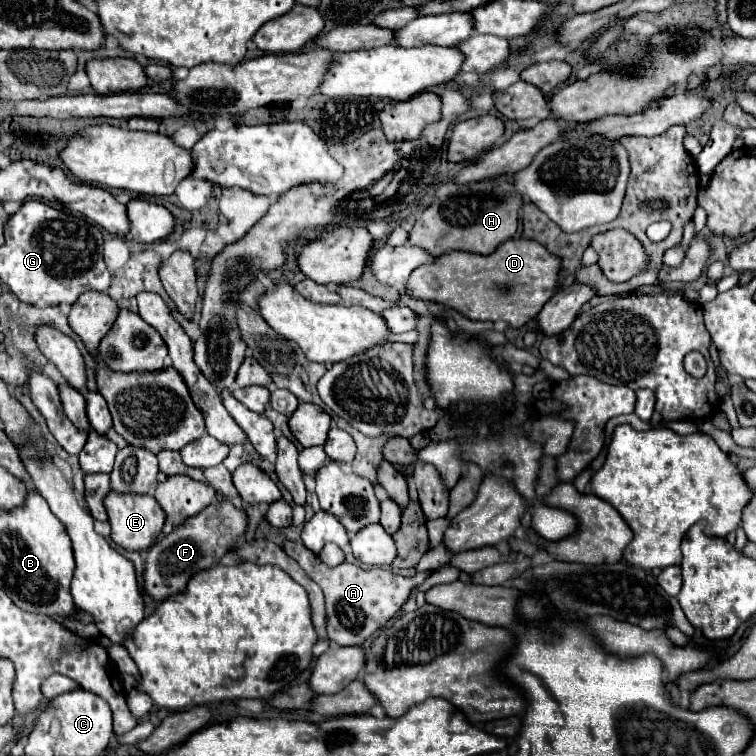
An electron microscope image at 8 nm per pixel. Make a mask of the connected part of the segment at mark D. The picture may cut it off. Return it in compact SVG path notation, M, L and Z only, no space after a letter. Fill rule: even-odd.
M510 239L492 255L474 255L451 251L432 263L420 265L410 275L410 295L422 301L442 303L464 313L468 319L506 321L522 327L532 321L544 303L560 287L560 257L552 255L544 245L528 239Z

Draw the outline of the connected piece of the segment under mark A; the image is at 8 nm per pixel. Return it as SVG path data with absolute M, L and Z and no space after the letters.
M284 541L284 551L296 559L296 563L308 573L312 581L316 581L326 597L326 615L330 641L342 647L360 645L368 637L372 637L390 617L394 617L400 607L406 603L410 589L420 583L418 577L402 577L382 568L362 569L352 563L340 563L338 567L324 565L318 555L308 551L302 543Z

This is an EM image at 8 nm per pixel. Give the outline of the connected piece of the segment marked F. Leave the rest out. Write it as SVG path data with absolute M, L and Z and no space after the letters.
M214 501L196 517L186 519L170 535L162 537L148 549L144 567L144 591L154 601L162 601L178 591L184 591L192 575L218 563L218 559L226 551L230 551L238 537L244 533L246 533L246 513L242 509L236 509L228 501Z

